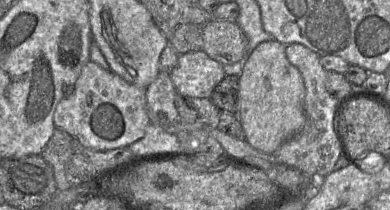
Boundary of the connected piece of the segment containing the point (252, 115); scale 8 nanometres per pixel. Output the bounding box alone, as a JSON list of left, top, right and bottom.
[238,40,305,154]

